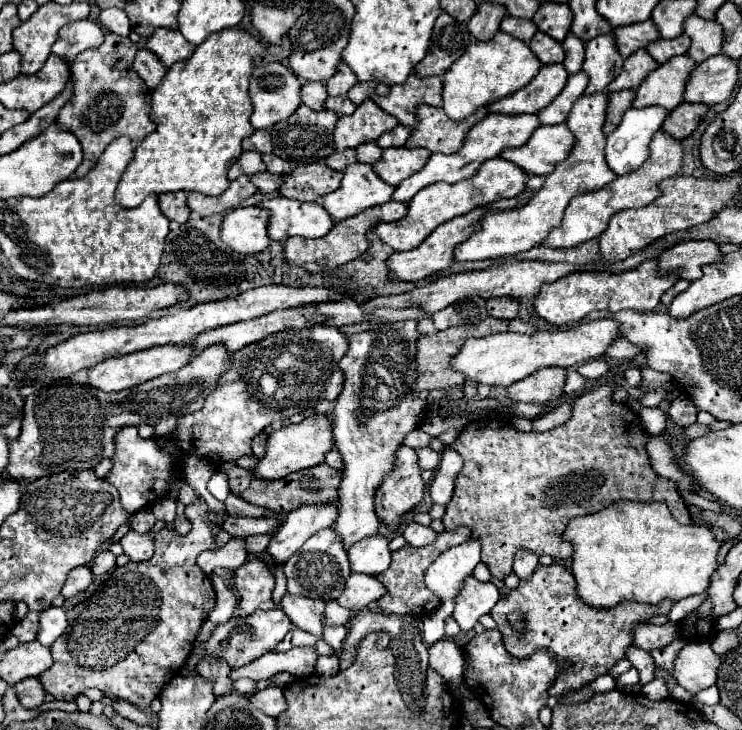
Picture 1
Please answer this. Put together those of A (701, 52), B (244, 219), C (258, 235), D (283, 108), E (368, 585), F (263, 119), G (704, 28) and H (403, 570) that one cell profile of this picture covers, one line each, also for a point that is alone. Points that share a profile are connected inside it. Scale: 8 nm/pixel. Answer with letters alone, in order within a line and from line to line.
A G
B C
D F
E
H

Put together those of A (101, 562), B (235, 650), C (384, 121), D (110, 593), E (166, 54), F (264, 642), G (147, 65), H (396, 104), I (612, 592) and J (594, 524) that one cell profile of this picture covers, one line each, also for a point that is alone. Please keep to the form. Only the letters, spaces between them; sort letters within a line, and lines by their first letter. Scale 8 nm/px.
A
B F
C
D
E
G
H
I J

